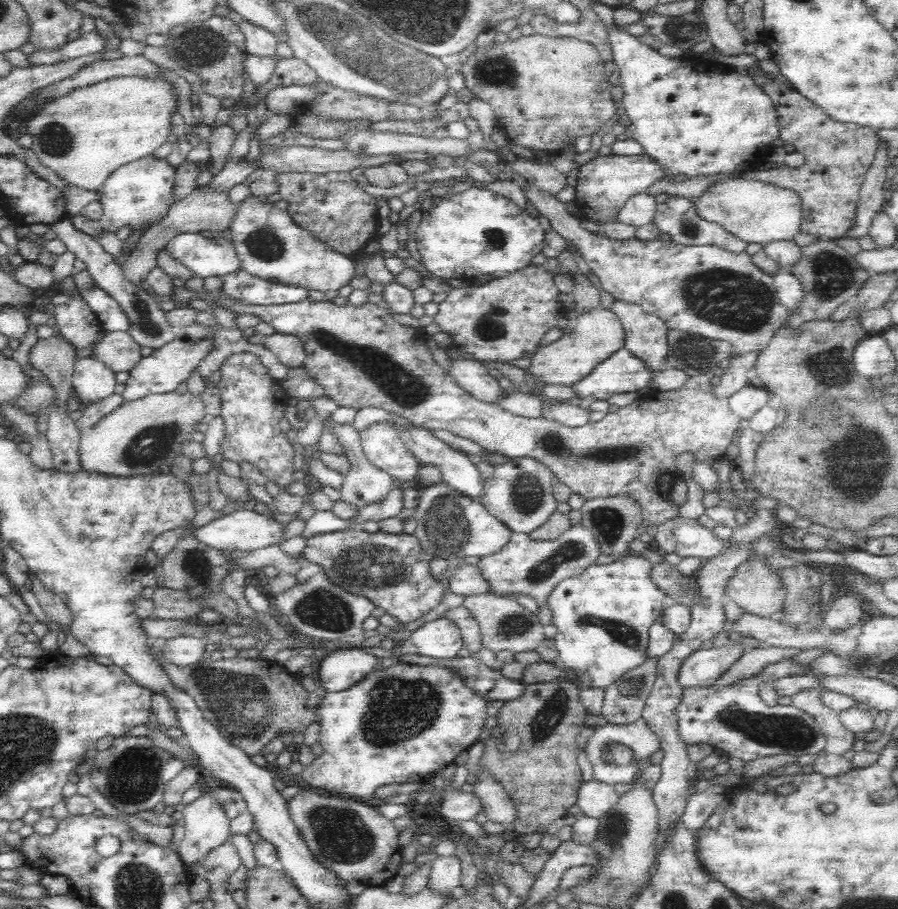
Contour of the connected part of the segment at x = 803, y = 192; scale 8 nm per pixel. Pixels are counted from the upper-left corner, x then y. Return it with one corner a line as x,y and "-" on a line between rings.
764,72
755,74
752,77
756,84
771,98
771,102
777,110
780,126
779,138
785,141
786,144
794,146
795,151
805,157
805,162
798,169
781,165
775,170
748,170
748,172
741,175
741,178
748,181
759,181
766,185
778,185
780,188
787,188
797,192
802,199
802,222
800,222
802,233
814,235
819,240
833,241
844,238
854,224
859,188
864,184
868,168
872,166
874,154
878,150
880,137
877,131
872,128
834,121
822,111
822,108
815,106
797,91
788,89
776,77

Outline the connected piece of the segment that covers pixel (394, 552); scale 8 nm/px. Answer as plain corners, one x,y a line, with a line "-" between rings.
348,528
340,532
318,534
307,540
307,545
302,551
302,557
308,563
320,564
330,581
351,594
368,598
378,608
383,608
386,614
405,625
418,620
432,609
436,608
443,599
445,590
434,580
430,573
430,562
434,560
434,553
422,549
420,541
414,533
390,534
377,531
367,533
363,530

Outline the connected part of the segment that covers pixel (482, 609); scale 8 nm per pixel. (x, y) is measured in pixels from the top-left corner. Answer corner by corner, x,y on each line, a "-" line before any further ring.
490,593
476,594
466,597
462,606
470,610
478,622
484,648
495,654
509,651
516,656
524,652
536,651
536,648
546,640
543,625
539,622
537,614
532,614
508,596
502,597

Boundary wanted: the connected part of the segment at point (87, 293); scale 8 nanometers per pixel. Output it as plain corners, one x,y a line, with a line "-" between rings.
94,285
91,289
84,289
79,293
90,309
96,313
103,330
128,333
130,319
122,312
116,300
106,291

